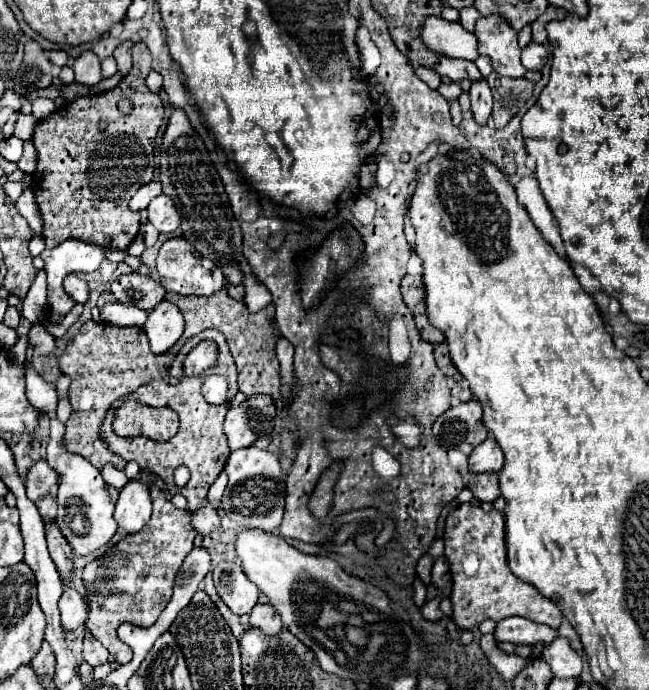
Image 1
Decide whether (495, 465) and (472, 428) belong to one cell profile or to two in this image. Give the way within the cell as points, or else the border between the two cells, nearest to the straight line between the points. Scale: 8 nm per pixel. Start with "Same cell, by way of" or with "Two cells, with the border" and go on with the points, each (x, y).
Two cells, with the border (468, 455), (474, 451), (478, 444), (489, 438), (490, 434)

